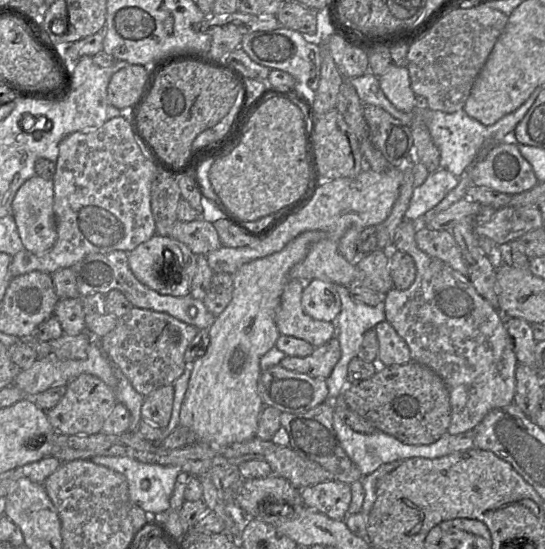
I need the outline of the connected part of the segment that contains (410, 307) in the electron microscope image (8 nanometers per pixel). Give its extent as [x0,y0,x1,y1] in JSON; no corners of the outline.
[385,219,519,435]

